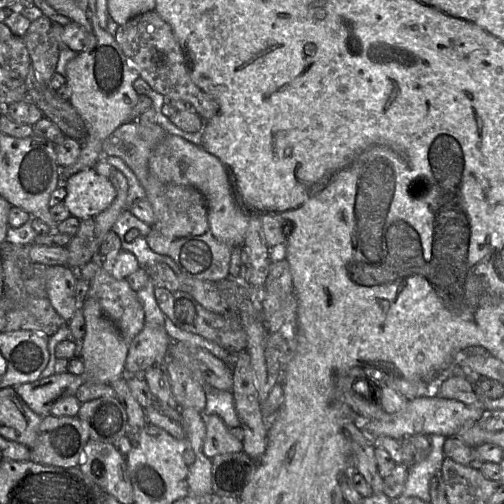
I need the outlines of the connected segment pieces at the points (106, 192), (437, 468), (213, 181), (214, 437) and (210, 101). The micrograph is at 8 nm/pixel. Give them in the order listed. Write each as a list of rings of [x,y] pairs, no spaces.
[[[93,168],[82,170],[71,176],[65,182],[67,196],[64,204],[72,216],[80,221],[94,218],[99,213],[106,210],[115,200],[117,195],[112,183],[104,176],[98,174]]]
[[[440,434],[428,436],[430,436],[431,440],[431,451],[424,460],[409,468],[408,479],[401,495],[406,497],[418,497],[430,503],[430,481],[435,474],[442,471],[444,460],[443,446],[446,437]]]
[[[167,134],[149,158],[150,172],[161,182],[192,185],[204,196],[208,209],[208,221],[213,235],[232,246],[244,244],[249,216],[244,213],[243,203],[233,192],[225,165],[202,146],[194,145],[181,137]]]
[[[201,413],[205,426],[206,436],[203,446],[205,455],[213,458],[224,453],[244,451],[244,444],[231,434],[229,427],[217,414]]]
[[[154,10],[140,14],[118,26],[115,40],[131,64],[137,68],[139,77],[152,90],[168,100],[183,100],[191,103],[204,122],[217,115],[219,104],[192,81],[187,61],[170,25]]]

